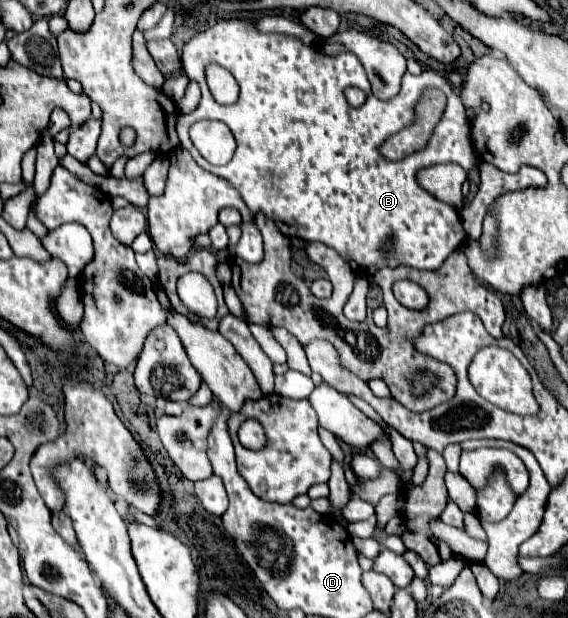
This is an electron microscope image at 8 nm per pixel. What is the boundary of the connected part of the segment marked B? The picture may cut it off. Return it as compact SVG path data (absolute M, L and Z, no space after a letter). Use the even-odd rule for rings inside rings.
M225 19L217 21L213 27L205 29L197 37L193 37L183 47L183 71L189 79L199 83L201 103L189 115L179 115L177 119L177 135L181 145L191 153L199 167L217 177L227 179L245 201L251 215L263 211L271 219L275 219L277 227L285 237L299 237L303 241L319 241L327 247L333 247L347 263L355 275L371 279L383 267L415 267L435 271L443 265L447 255L451 255L459 245L463 245L463 225L459 215L449 205L431 197L425 189L421 189L415 181L415 173L421 167L429 167L435 163L457 163L463 169L477 167L477 157L469 139L469 121L465 115L465 107L459 95L451 89L447 79L443 79L435 71L427 71L421 75L403 75L401 91L391 101L379 101L371 95L369 81L365 77L363 65L351 53L341 57L325 57L317 47L307 47L299 39L289 35L273 35L257 31L253 21L241 19ZM207 63L219 63L231 71L237 79L241 93L239 101L231 107L219 105L203 79L203 69ZM359 87L367 93L365 105L359 109L349 107L343 89ZM437 87L447 95L447 109L443 119L437 125L427 149L405 157L403 161L391 161L379 153L379 147L395 133L409 125L409 107L415 107L423 95L423 89ZM201 119L219 119L223 121L233 137L237 139L237 151L229 165L213 167L209 165L199 151L193 147L189 139L189 127ZM385 241L391 241L387 249L387 257L383 253Z

